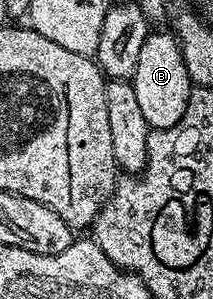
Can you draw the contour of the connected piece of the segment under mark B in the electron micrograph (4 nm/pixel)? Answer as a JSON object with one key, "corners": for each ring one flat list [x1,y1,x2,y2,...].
{"corners":[[149,32,146,43,142,43,142,52,138,54,138,71,134,71,130,80,149,130,169,129,174,127,174,123,178,123,178,119,182,119,194,82,186,71,180,42,171,32]]}

